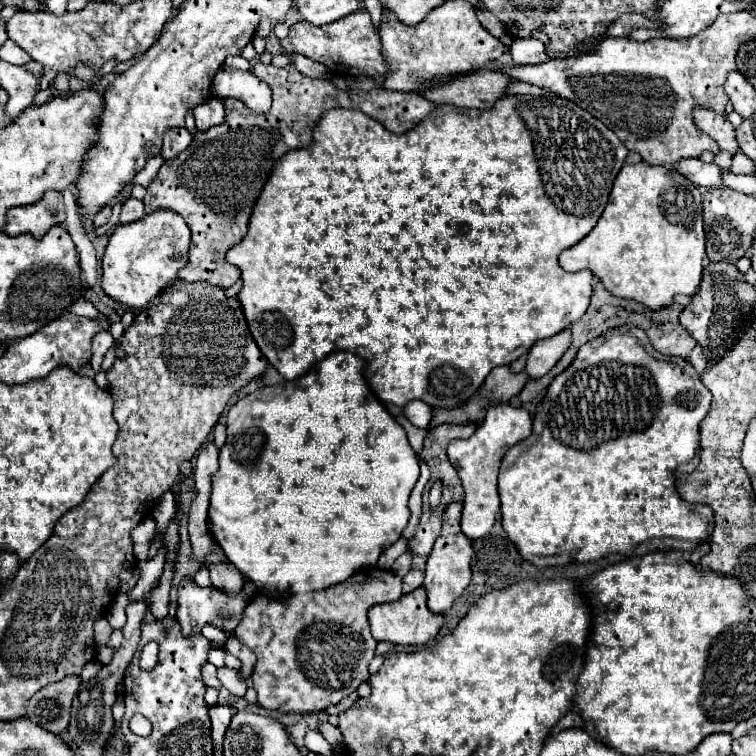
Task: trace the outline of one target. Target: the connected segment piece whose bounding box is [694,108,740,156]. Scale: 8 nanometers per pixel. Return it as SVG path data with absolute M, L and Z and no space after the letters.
M696 108L694 110L694 120L696 120L696 126L702 132L706 132L708 136L712 136L718 142L720 150L726 150L732 156L740 150L738 140L736 140L736 130L730 122L726 122L726 116L718 116L710 110Z

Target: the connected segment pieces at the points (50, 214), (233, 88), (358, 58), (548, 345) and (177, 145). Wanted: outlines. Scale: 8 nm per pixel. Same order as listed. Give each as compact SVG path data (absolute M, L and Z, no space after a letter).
M48 190L42 200L30 206L16 206L7 212L4 231L8 236L32 234L42 238L52 226L60 226L66 220L64 198L56 190Z
M230 66L218 70L214 78L214 94L218 98L238 98L254 112L268 112L272 104L268 84L258 80L250 70L242 72Z
M366 10L348 14L324 26L312 26L302 20L290 28L288 38L282 40L282 48L288 54L302 54L314 62L324 64L334 76L384 76L384 58L380 58L380 34L372 26L370 14Z
M566 328L564 332L548 338L548 340L540 340L532 346L530 354L528 354L528 362L526 362L526 372L530 378L540 378L544 376L568 350L572 342L572 334Z
M176 128L176 130L168 130L168 134L164 134L164 146L162 146L162 158L164 160L172 160L176 158L180 152L184 152L192 142L192 134L186 128Z

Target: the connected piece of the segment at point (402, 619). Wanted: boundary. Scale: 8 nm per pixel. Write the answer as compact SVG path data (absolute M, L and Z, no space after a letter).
M414 590L410 594L404 594L402 598L398 598L396 602L388 602L388 604L376 604L370 608L368 612L368 620L370 620L370 628L372 628L372 636L382 642L392 642L392 644L426 644L428 640L432 640L438 630L444 624L444 616L442 614L434 614L428 610L426 606L426 590Z

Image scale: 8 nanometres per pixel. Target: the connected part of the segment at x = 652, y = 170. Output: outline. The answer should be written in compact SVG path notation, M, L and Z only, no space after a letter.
M640 162L634 166L624 164L594 230L572 248L566 248L558 260L566 272L578 272L584 268L592 270L592 274L600 278L604 288L618 298L636 300L648 310L662 310L672 306L678 294L692 296L696 292L702 279L702 260L706 256L704 242L706 236L702 226L700 190L692 182L688 182L688 178L676 174L672 168L648 166L646 162Z

